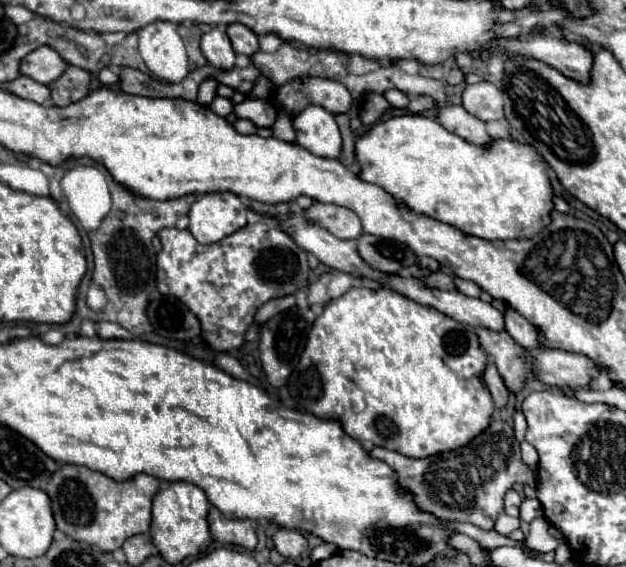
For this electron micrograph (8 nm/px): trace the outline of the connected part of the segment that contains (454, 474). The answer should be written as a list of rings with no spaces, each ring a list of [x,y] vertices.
[[[492,419],[468,445],[434,457],[412,459],[384,447],[374,447],[370,455],[386,461],[398,473],[402,489],[414,493],[416,503],[424,511],[434,513],[442,521],[474,523],[482,529],[494,527],[496,517],[504,511],[504,493],[514,483],[532,485],[536,481],[536,471],[520,459],[520,443],[514,437],[512,425],[502,419]]]

